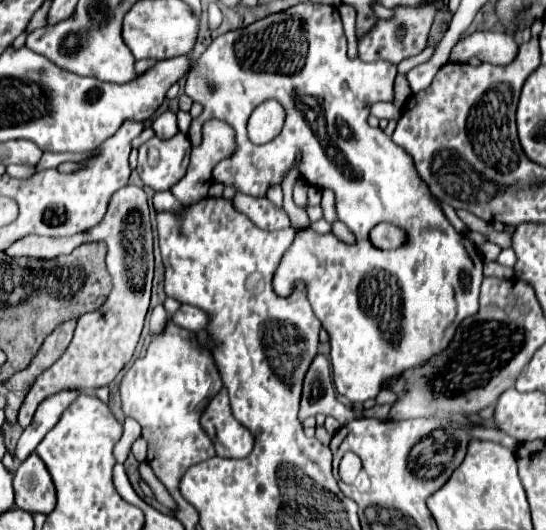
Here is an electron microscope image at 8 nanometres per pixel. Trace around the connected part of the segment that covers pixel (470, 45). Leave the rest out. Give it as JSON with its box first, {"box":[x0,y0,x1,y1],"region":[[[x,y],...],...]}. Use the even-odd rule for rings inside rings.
{"box":[449,31,517,65],"region":[[[475,31],[453,47],[449,61],[467,63],[471,57],[491,65],[505,65],[517,55],[517,43],[505,31]]]}

